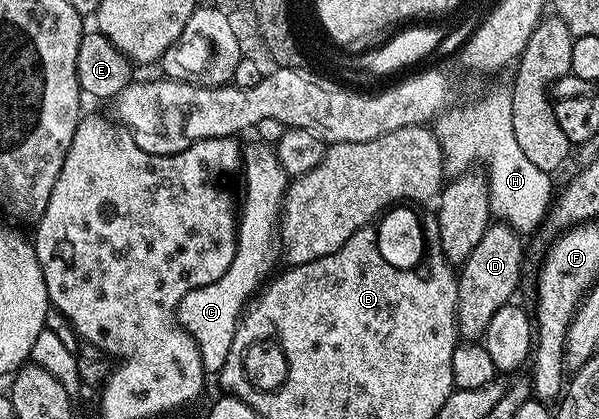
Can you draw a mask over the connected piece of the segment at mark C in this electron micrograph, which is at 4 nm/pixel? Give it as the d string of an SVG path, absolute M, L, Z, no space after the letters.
M246 143L243 148L245 201L242 199L239 204L235 258L231 266L227 266L227 274L223 274L223 278L191 290L177 307L177 323L199 346L201 361L209 374L219 374L223 370L223 362L227 362L227 354L231 354L231 338L235 338L235 330L251 297L274 271L273 263L279 260L281 206L291 177L279 166L277 153L270 145L252 143Z

